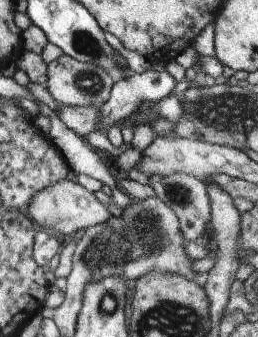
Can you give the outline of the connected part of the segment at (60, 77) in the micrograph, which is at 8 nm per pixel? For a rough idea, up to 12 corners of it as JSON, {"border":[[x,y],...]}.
{"border":[[61,55],[45,87],[58,105],[100,107],[114,80]]}

